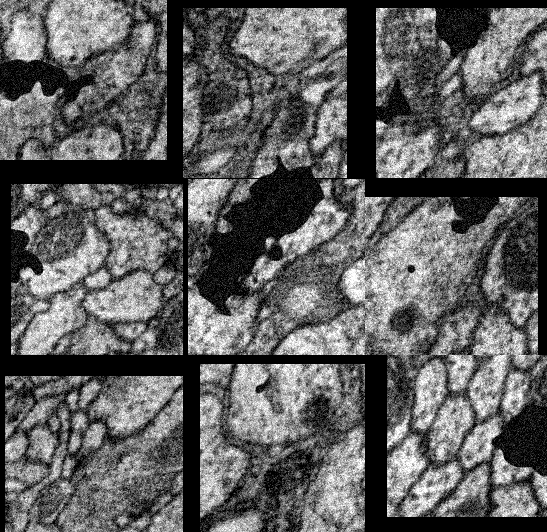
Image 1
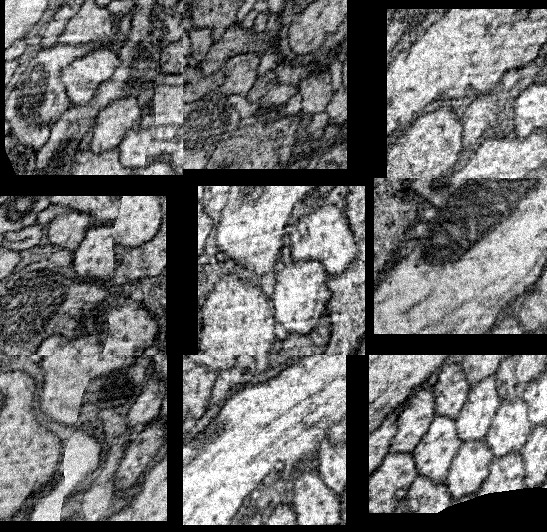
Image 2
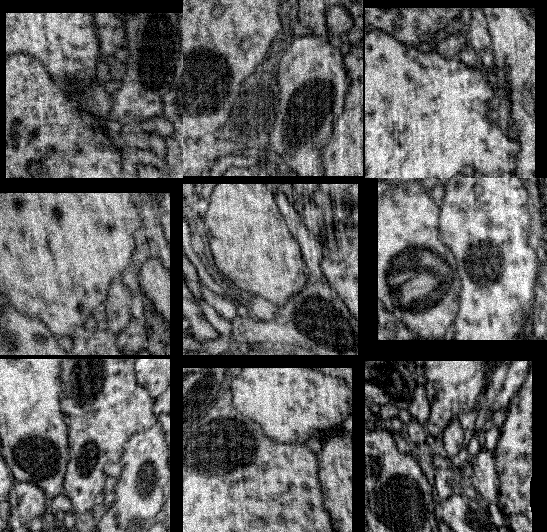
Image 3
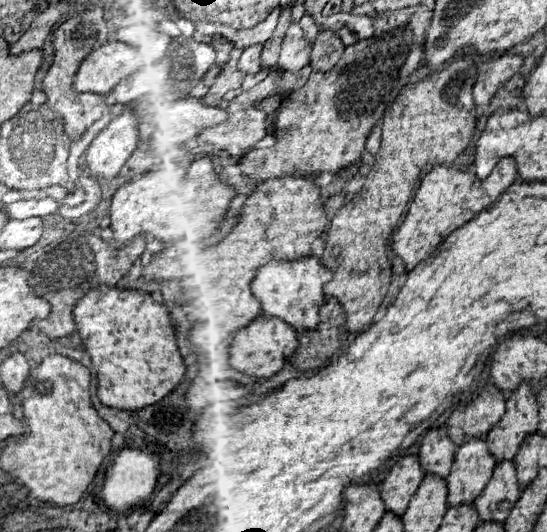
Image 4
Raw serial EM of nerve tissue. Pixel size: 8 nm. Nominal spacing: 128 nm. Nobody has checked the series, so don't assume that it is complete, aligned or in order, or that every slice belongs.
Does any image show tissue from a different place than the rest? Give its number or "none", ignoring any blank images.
3

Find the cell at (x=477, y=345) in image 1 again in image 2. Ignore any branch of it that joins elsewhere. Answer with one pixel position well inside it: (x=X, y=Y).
(x=316, y=506)

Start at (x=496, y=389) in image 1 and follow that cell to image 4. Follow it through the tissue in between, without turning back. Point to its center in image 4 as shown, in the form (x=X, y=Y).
(x=474, y=465)

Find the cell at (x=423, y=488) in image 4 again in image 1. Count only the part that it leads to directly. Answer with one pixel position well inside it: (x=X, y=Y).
(x=456, y=417)

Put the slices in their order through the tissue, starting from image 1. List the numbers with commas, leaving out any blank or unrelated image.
1, 2, 4

